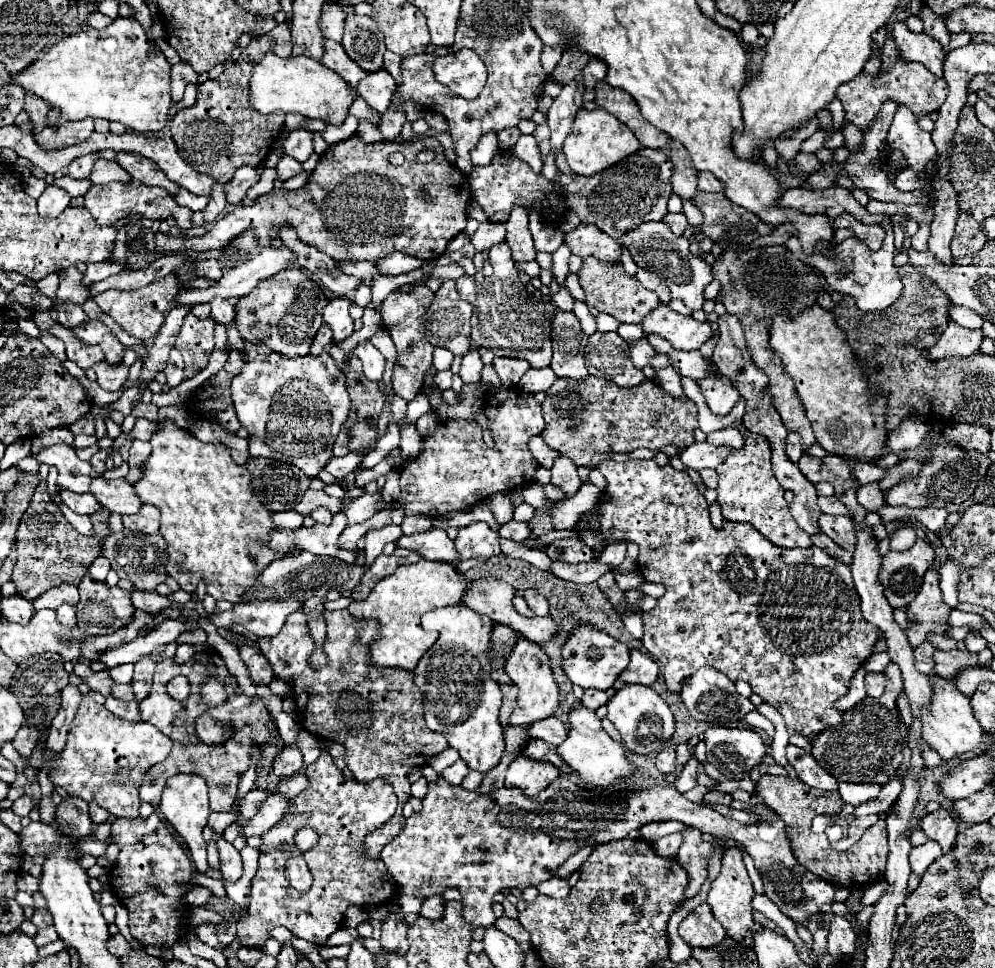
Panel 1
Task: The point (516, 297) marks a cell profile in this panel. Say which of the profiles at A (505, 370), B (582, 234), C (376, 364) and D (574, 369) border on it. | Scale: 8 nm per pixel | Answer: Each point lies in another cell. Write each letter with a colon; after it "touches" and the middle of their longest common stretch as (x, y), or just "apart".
A: touches (515, 357)
B: apart
C: apart
D: touches (551, 335)

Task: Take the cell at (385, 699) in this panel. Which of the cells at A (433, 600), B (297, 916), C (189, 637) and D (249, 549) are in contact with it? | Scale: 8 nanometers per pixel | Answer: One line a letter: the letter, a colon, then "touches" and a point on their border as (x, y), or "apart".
A: touches (373, 640)
B: touches (385, 780)
C: apart
D: apart

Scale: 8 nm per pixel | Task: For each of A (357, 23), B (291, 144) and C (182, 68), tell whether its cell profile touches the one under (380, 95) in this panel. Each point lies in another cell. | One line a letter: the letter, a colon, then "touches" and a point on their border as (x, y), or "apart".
A: touches (375, 70)
B: apart
C: apart

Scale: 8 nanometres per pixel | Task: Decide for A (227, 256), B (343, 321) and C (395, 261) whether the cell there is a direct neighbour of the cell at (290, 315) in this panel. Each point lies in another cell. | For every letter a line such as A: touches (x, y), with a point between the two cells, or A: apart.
A: touches (262, 280)
B: touches (322, 311)
C: apart

